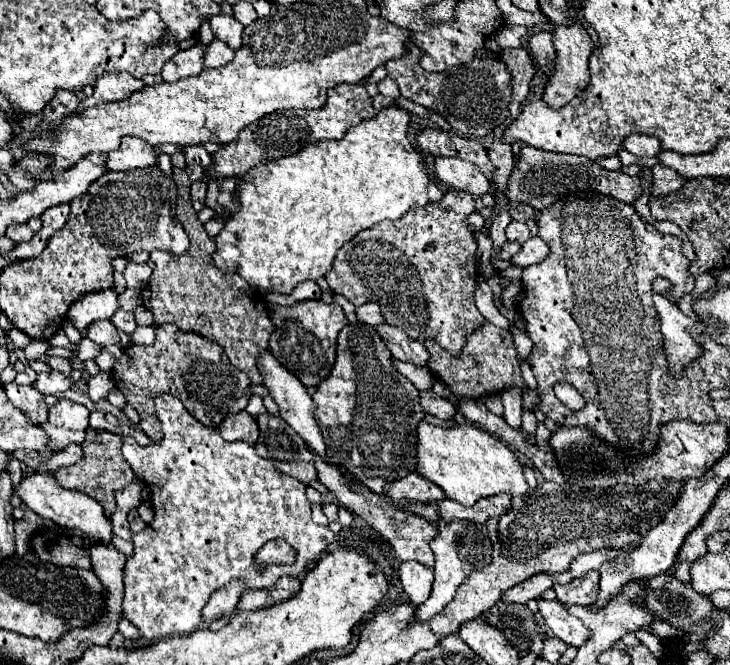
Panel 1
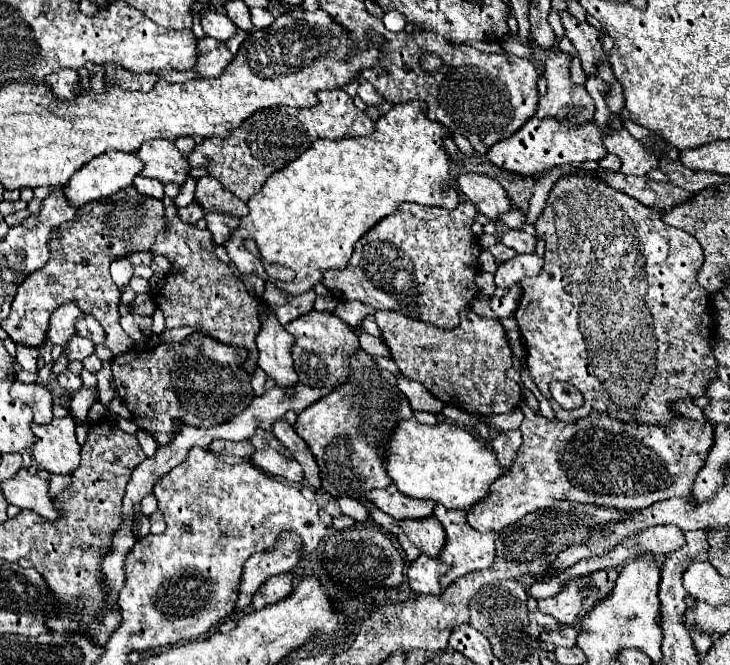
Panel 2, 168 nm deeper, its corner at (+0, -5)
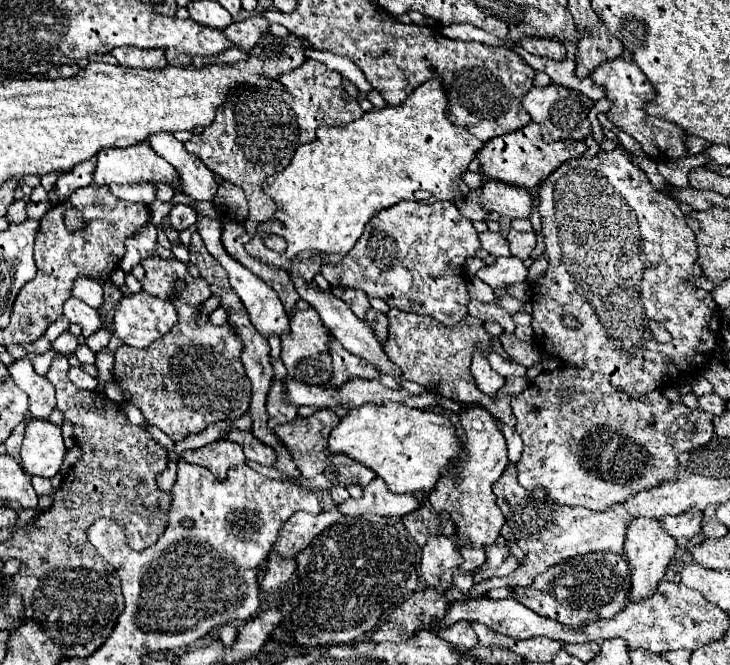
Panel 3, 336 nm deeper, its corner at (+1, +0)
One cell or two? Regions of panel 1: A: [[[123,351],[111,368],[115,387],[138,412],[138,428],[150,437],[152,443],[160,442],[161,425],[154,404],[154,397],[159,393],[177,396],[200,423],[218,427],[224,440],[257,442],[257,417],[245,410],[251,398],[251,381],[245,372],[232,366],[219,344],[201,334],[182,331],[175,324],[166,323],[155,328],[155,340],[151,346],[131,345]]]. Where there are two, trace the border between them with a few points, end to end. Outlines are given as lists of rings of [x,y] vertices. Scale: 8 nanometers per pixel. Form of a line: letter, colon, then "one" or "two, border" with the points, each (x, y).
A: two, border (244, 410), (231, 412), (216, 426)

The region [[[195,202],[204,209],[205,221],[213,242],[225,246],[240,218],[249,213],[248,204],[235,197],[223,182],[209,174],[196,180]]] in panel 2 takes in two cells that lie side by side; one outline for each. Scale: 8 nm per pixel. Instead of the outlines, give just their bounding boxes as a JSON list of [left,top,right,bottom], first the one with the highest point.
[[195,174,249,218],[205,213,240,246]]

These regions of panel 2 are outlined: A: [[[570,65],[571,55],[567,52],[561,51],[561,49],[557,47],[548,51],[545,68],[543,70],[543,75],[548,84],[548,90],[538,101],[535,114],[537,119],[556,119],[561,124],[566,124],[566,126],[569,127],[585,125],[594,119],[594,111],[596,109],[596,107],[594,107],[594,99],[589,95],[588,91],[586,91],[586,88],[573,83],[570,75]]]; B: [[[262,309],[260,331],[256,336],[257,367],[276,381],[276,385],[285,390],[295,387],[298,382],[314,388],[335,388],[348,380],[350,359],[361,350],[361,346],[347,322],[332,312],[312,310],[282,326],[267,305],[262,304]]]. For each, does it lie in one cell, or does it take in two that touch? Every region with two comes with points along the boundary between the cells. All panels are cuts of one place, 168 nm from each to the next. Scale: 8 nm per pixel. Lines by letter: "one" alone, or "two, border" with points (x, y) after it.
A: one
B: two, border (285, 326), (294, 338), (290, 356), (292, 366), (299, 381)

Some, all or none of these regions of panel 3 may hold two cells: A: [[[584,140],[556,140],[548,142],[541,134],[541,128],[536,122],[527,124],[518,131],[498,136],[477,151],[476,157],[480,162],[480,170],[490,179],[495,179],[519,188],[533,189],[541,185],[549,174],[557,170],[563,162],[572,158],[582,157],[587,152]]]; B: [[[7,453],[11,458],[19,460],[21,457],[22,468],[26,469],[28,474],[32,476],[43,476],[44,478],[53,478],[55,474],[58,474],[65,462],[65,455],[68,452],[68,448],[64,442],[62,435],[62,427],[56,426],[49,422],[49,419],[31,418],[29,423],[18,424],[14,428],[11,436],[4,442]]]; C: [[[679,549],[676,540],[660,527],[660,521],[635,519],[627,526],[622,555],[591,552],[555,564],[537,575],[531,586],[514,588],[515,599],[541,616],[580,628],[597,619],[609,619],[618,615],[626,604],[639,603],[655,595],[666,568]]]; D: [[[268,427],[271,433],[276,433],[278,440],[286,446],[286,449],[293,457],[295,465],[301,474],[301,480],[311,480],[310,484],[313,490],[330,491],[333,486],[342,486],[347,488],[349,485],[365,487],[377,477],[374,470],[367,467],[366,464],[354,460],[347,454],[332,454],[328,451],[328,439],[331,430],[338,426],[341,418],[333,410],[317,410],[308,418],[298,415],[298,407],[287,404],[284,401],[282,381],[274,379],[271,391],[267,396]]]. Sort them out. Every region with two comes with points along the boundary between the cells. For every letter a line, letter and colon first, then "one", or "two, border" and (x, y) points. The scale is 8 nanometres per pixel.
A: one
B: two, border (26, 423), (23, 428), (20, 456)
C: two, border (624, 554), (624, 558), (629, 566), (627, 580), (630, 584), (627, 589), (626, 603)
D: two, border (298, 416), (280, 424), (274, 430), (275, 432)

